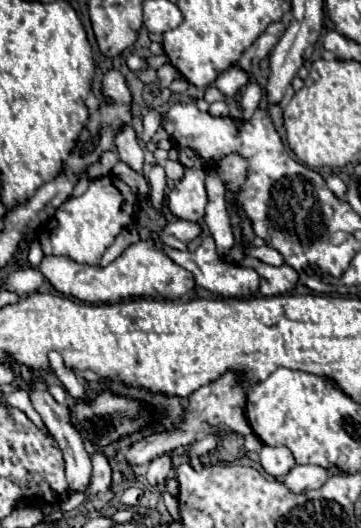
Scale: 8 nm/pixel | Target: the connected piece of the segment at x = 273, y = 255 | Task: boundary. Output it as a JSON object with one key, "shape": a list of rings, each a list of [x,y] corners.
{"shape":[[[261,246],[261,248],[247,248],[245,250],[247,256],[255,256],[259,260],[263,260],[265,264],[271,264],[271,266],[279,266],[283,264],[283,256],[279,250],[271,248],[271,246]]]}

